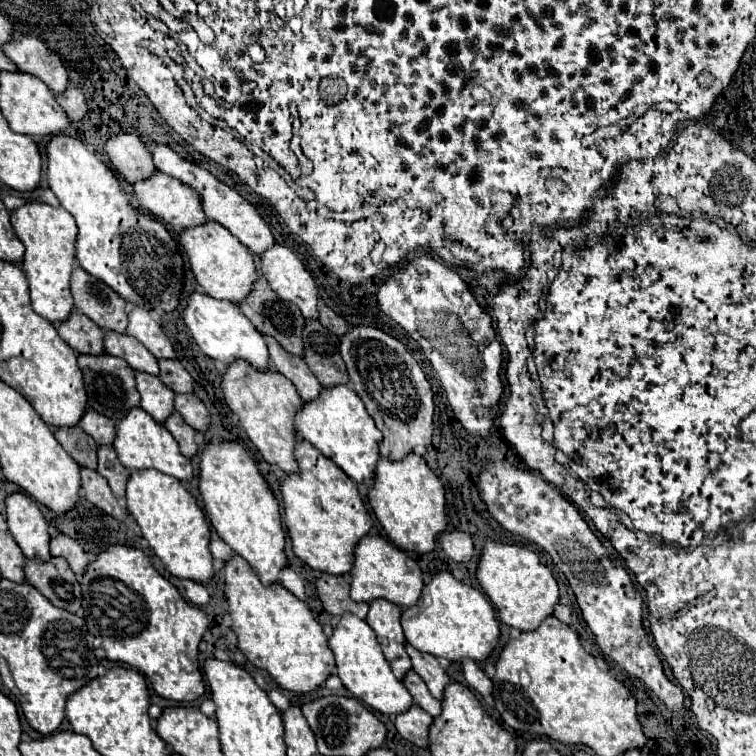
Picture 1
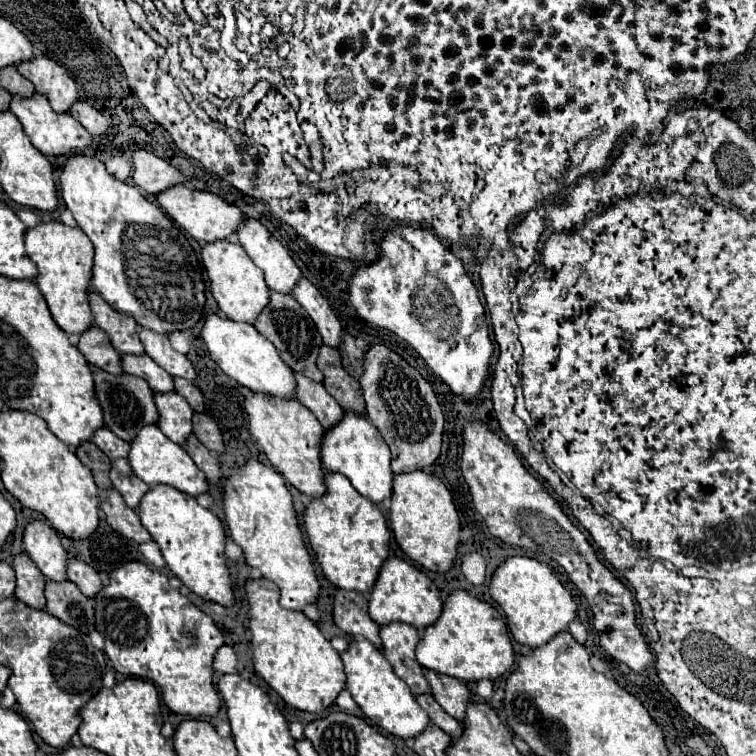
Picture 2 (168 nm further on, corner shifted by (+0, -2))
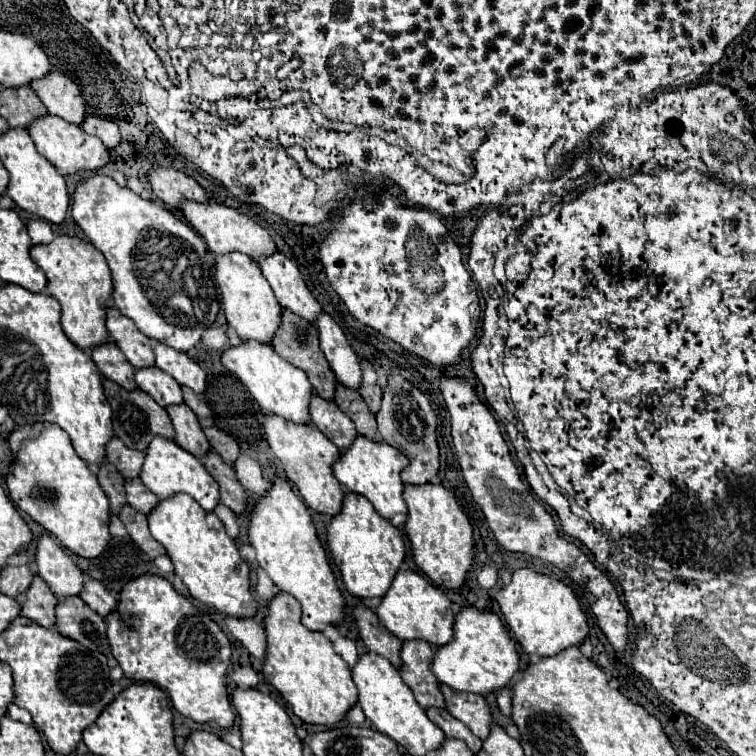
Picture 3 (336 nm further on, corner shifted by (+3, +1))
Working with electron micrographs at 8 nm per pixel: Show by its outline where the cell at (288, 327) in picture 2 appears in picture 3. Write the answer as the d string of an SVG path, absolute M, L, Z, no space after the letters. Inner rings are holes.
M284 310L282 312L282 326L274 336L274 344L272 348L276 350L278 356L282 356L284 360L288 360L290 364L298 366L300 370L306 372L308 380L312 382L316 394L324 400L334 400L334 392L336 392L336 376L330 368L330 364L326 362L320 346L318 346L318 328L314 328L310 322L302 320L300 316Z

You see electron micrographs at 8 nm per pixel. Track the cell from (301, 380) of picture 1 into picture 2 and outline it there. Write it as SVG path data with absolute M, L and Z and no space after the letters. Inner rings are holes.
M293 373L293 375L297 379L297 393L295 393L295 397L319 419L319 423L325 429L333 427L343 417L341 405L325 391L323 383L311 381L309 377L305 377L301 373Z

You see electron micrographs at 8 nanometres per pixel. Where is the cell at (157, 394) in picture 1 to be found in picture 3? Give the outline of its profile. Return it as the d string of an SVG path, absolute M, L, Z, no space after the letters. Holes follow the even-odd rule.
M178 404L178 406L168 408L168 414L170 414L174 430L176 430L174 442L180 448L184 448L186 452L190 452L196 458L200 458L212 450L204 432L202 432L202 426L198 424L198 418L194 416L194 412L186 404Z

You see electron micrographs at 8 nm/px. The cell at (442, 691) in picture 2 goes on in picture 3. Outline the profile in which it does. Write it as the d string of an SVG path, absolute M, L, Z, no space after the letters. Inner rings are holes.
M442 686L442 692L446 698L448 712L462 720L480 740L486 740L490 728L494 726L490 704L482 696L474 696L470 692L458 692L456 696L456 692L446 686Z

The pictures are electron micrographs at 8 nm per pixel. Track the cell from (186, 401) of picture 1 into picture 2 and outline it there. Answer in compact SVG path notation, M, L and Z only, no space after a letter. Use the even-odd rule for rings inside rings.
M195 413L193 415L193 433L195 437L211 451L221 453L223 451L223 437L217 427L217 423L207 413Z

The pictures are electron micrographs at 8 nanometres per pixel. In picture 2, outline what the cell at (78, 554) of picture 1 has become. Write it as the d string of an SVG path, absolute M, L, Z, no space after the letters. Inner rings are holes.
M69 559L67 561L67 577L73 583L77 583L81 593L87 595L87 597L93 597L103 585L101 579L99 579L99 573L81 559Z

